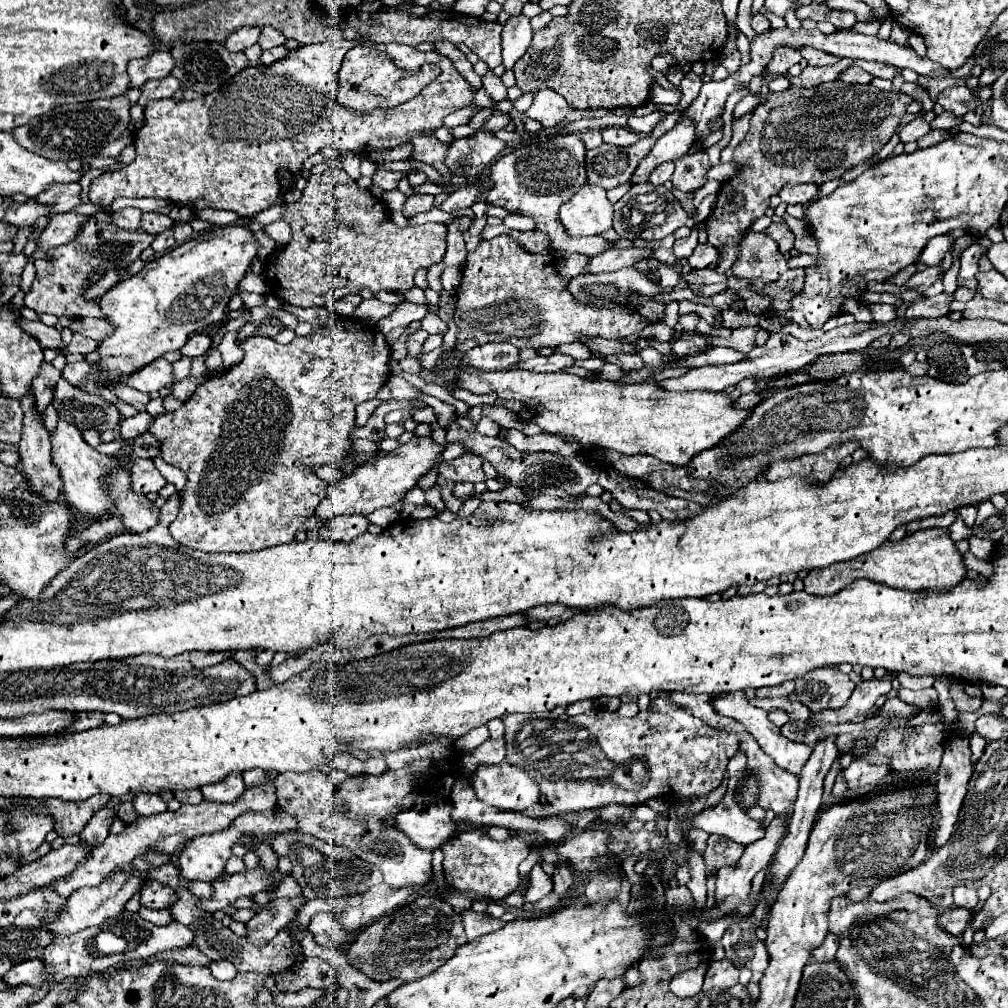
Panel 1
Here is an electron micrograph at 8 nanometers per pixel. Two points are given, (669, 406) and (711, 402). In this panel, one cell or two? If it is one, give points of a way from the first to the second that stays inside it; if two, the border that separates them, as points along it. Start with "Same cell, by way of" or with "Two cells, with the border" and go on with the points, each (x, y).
Same cell, by way of (699, 404)

